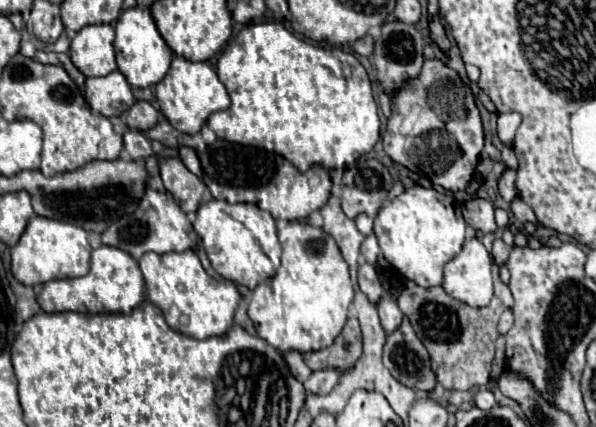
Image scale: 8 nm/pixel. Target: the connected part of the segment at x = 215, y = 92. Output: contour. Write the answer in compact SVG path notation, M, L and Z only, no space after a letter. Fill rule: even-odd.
M174 56L168 74L156 84L156 102L176 130L198 134L212 112L226 110L230 106L230 96L218 80L215 68L208 62L190 62L182 56Z

